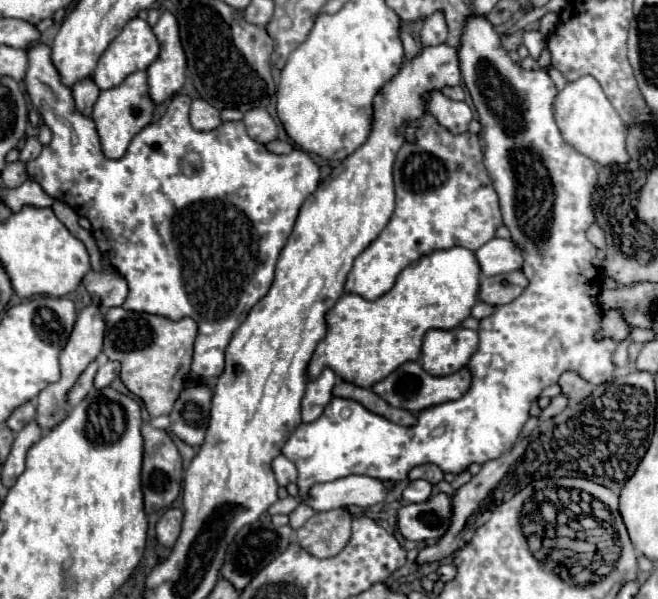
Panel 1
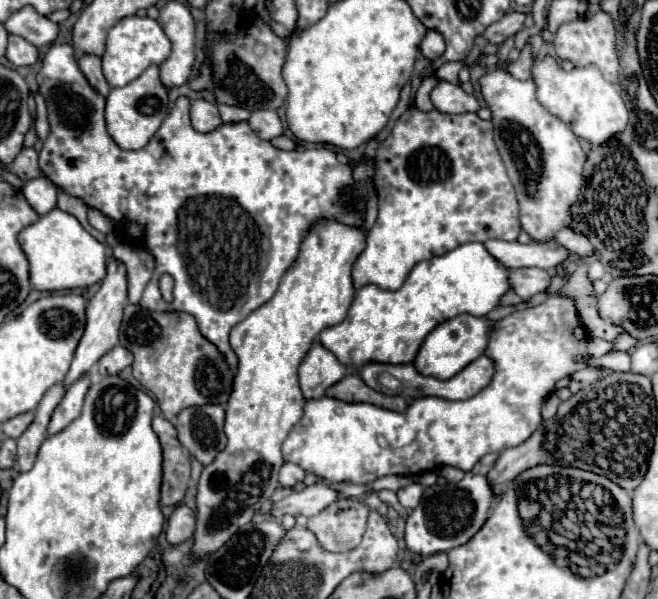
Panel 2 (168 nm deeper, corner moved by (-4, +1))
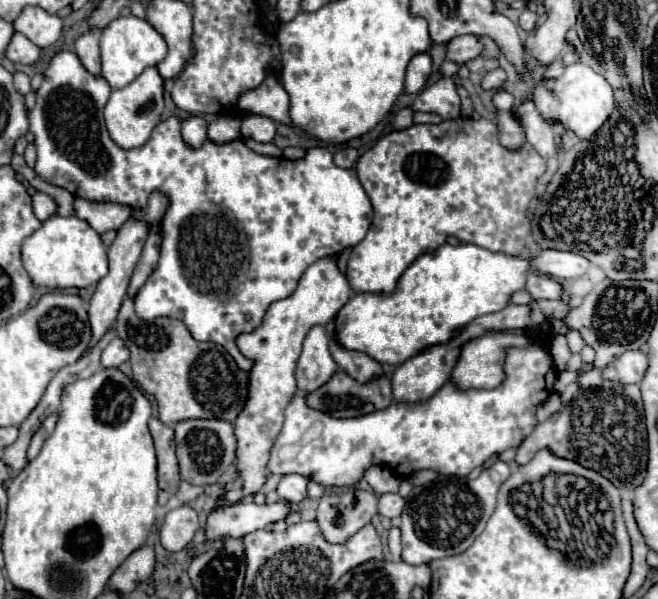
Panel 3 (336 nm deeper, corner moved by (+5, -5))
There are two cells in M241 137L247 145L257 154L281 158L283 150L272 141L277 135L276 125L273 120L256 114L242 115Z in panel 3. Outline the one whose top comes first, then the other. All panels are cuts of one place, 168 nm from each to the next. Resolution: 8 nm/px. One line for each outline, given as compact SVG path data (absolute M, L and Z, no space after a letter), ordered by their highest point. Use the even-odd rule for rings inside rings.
M256 114L242 115L242 117L241 137L243 137L243 139L251 139L256 142L268 143L272 142L275 135L277 135L277 123L270 118Z
M245 139L247 145L254 150L257 154L262 154L264 156L271 156L273 158L281 158L283 150L278 148L273 142L261 143L255 140Z

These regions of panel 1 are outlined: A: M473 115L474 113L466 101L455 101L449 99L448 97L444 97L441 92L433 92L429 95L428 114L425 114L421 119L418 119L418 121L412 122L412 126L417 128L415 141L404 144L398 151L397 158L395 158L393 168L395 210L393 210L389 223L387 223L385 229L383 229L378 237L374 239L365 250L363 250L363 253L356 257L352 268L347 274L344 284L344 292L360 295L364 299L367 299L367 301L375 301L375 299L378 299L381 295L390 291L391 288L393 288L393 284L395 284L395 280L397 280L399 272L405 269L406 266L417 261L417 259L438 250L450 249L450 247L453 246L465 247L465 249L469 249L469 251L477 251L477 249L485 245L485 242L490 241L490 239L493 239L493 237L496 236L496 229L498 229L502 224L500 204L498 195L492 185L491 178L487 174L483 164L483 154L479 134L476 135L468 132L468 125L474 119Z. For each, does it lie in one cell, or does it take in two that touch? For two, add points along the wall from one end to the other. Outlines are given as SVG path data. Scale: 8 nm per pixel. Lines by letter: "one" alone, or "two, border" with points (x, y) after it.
A: two, border (428, 114), (452, 133), (467, 132)

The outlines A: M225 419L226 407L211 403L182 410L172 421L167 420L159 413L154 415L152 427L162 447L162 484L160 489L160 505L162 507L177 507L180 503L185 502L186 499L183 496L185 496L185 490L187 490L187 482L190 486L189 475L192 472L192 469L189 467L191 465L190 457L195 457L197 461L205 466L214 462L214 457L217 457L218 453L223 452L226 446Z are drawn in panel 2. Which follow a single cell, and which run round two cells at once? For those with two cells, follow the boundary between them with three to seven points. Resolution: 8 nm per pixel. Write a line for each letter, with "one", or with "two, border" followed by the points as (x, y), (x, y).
A: two, border (173, 420), (177, 439), (190, 456)

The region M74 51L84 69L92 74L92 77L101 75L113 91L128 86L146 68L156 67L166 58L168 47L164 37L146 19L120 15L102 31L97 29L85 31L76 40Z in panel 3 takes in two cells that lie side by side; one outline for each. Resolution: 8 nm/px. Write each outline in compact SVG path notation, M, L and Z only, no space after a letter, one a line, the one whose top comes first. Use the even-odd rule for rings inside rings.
M120 15L101 31L99 38L101 55L101 78L109 84L109 88L118 90L138 78L146 68L156 67L168 54L164 37L157 32L146 19L129 15Z
M97 29L85 31L75 42L75 54L92 77L101 75L100 35L101 31Z

